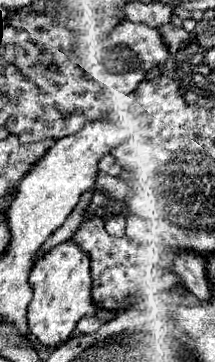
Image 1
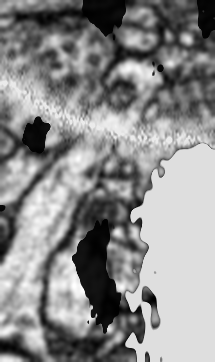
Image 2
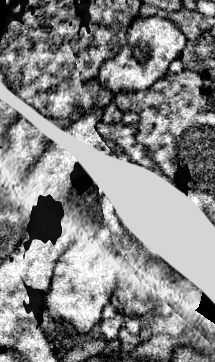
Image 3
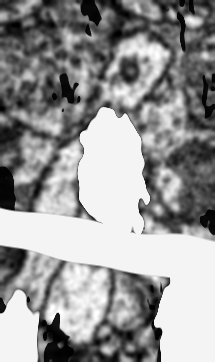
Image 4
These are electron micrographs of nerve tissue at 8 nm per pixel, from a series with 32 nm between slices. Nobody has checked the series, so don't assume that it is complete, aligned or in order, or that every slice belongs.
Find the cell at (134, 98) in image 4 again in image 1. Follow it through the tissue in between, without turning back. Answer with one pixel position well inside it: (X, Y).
(136, 49)

